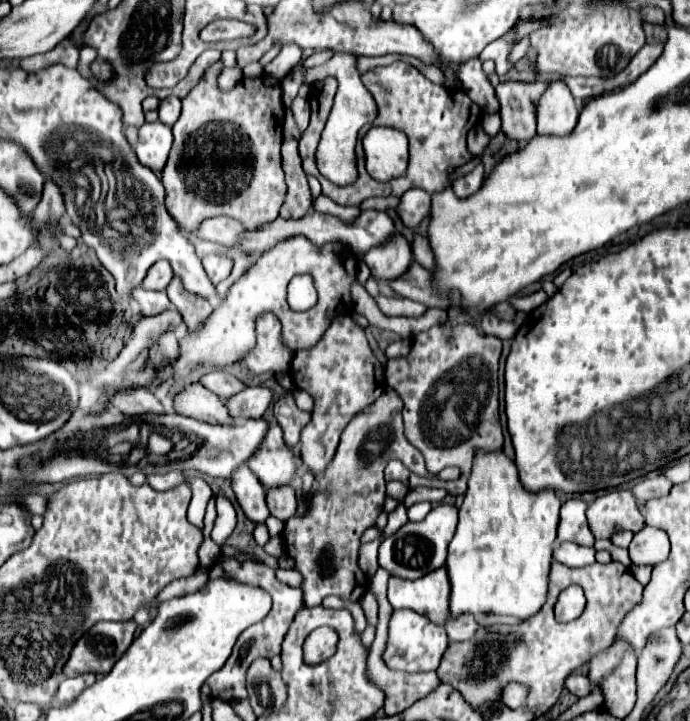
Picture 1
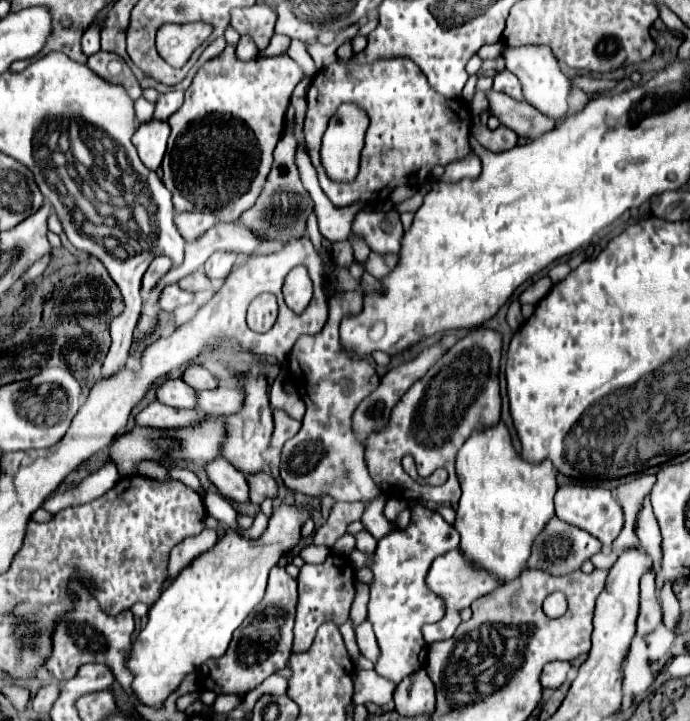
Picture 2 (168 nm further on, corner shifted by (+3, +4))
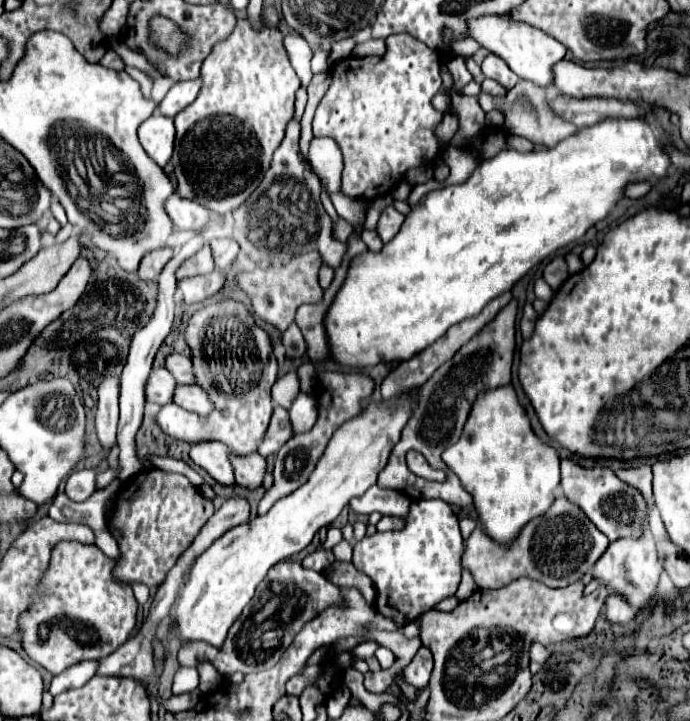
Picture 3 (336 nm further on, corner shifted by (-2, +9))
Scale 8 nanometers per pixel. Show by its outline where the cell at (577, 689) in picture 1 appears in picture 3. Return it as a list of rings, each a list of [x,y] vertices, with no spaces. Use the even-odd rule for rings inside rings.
[[[530,645],[530,671],[536,673],[544,663],[548,661],[548,651],[544,649],[544,645]]]

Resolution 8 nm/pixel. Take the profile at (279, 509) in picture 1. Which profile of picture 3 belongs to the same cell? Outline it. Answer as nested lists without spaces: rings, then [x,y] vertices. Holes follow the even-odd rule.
[[[250,453],[246,457],[230,455],[230,463],[234,465],[236,483],[244,487],[258,487],[262,485],[266,473],[266,459],[260,453]]]

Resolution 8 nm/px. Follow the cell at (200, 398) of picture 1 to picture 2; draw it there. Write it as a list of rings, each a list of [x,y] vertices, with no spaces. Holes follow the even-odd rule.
[[[169,378],[167,382],[163,382],[157,388],[157,400],[175,408],[197,410],[197,392],[181,378]]]

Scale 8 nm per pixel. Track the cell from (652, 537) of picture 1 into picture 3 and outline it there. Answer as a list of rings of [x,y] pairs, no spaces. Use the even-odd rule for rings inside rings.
[[[612,595],[610,601],[608,601],[608,607],[606,607],[604,617],[606,617],[610,623],[630,623],[630,621],[634,621],[636,611],[634,611],[622,597]]]

